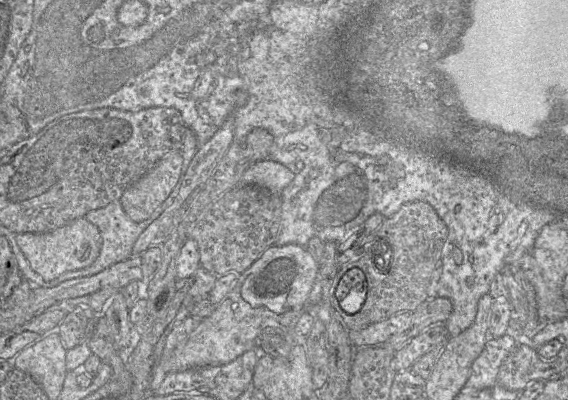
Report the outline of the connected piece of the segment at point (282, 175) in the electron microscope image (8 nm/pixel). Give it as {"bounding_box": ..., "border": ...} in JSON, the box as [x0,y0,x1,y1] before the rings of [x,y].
{"bounding_box":[240,159,293,194],"border":[[[265,159],[255,163],[243,173],[240,185],[258,186],[280,194],[293,177],[293,173],[284,165]]]}

